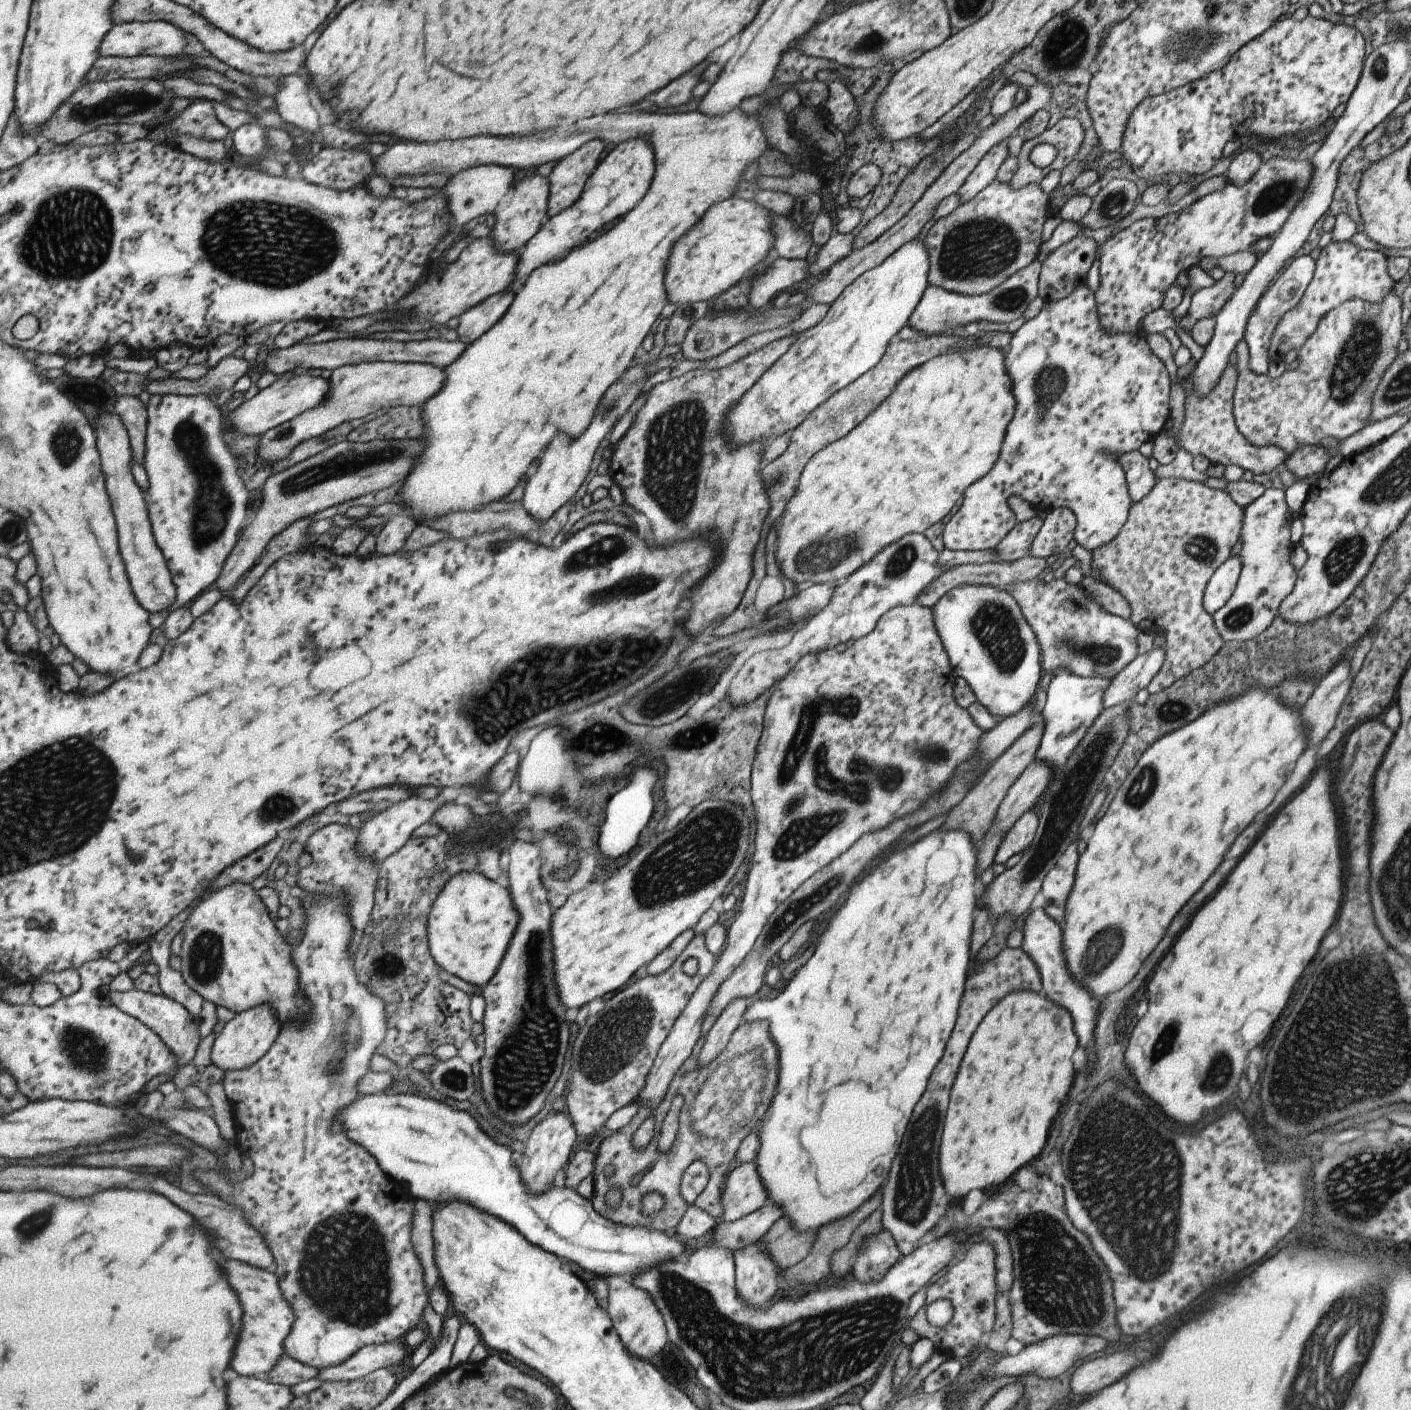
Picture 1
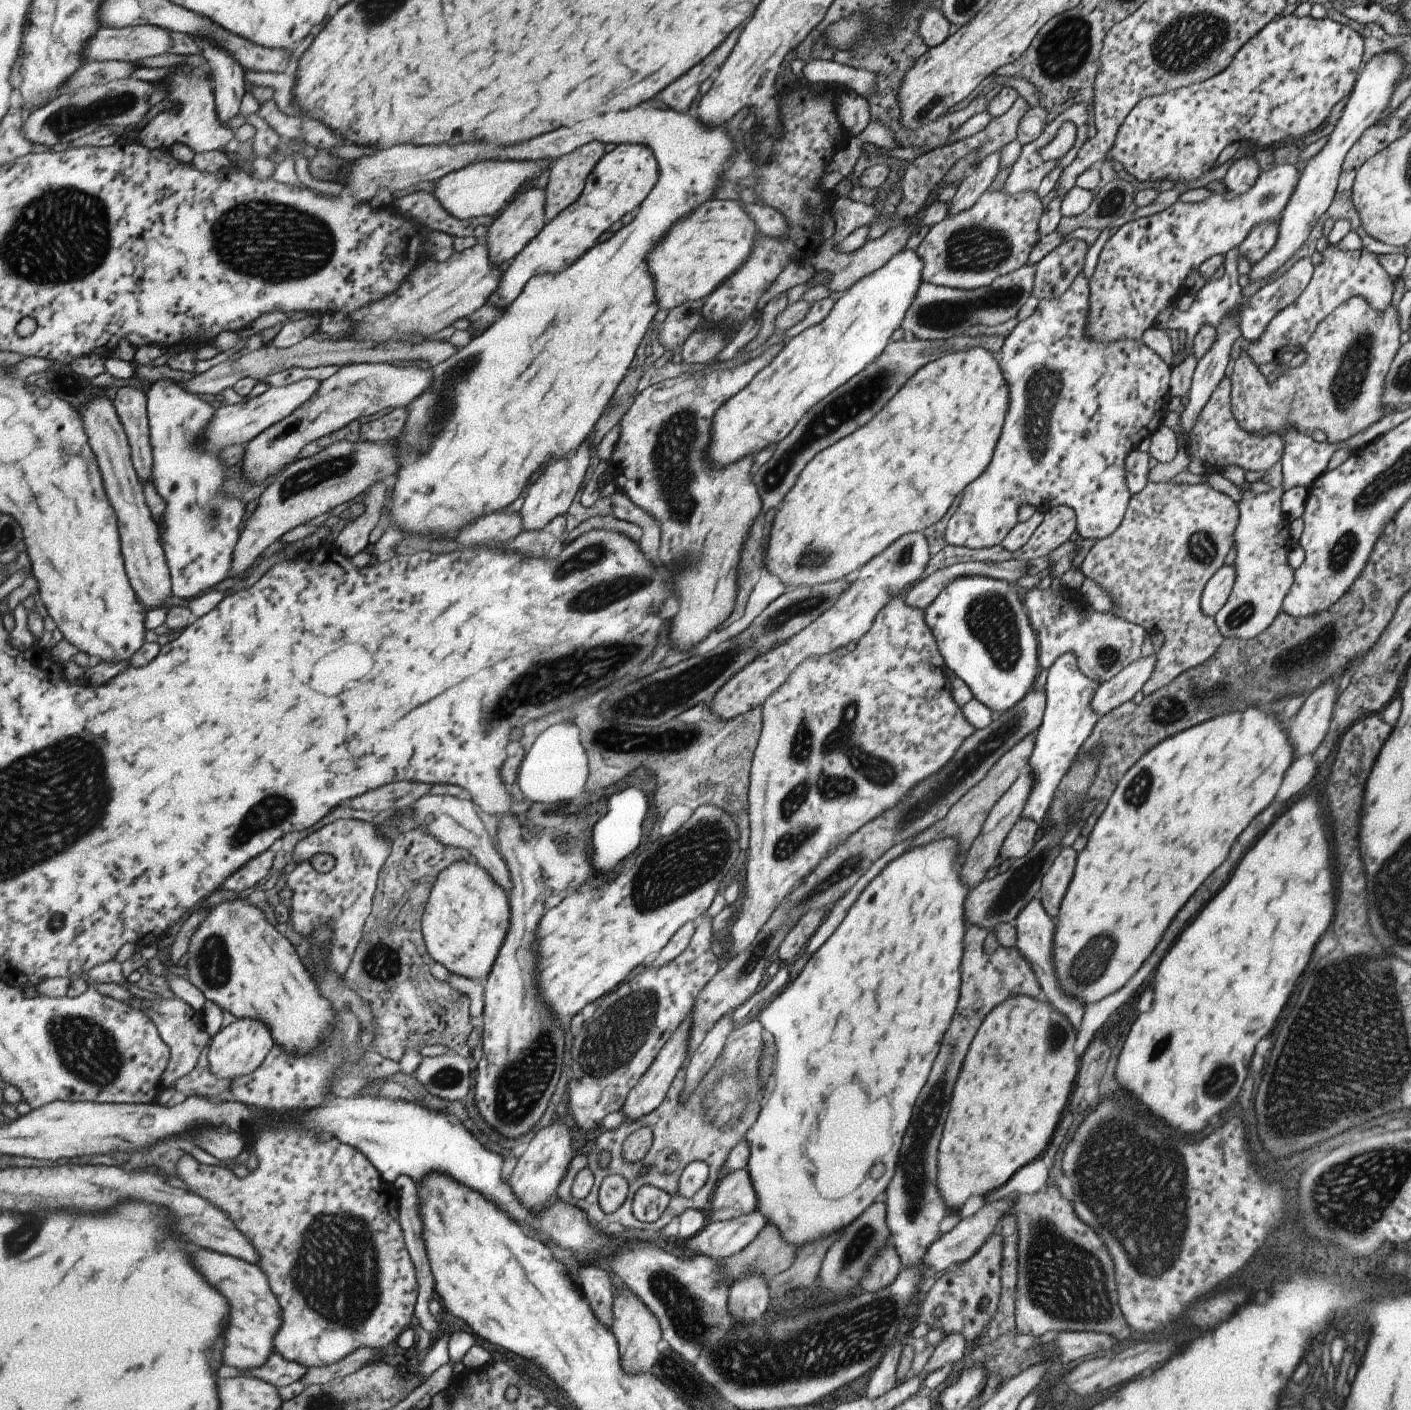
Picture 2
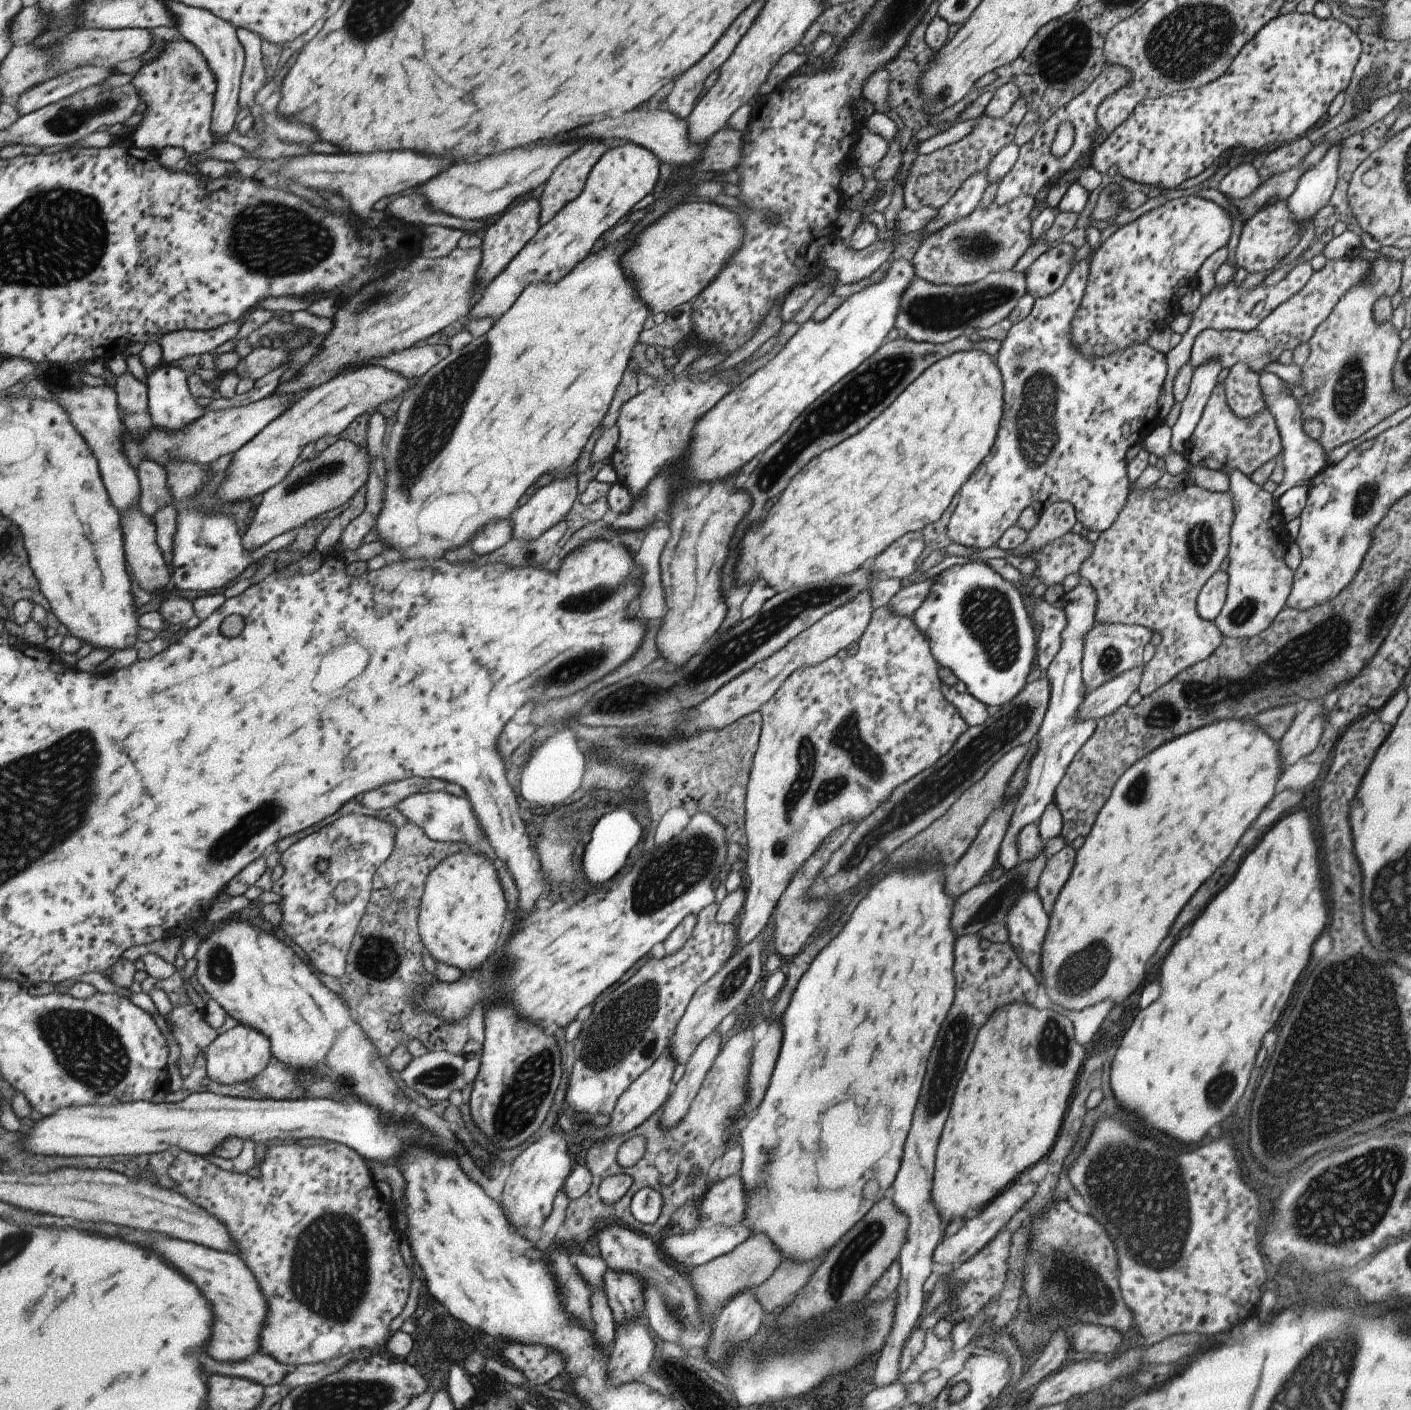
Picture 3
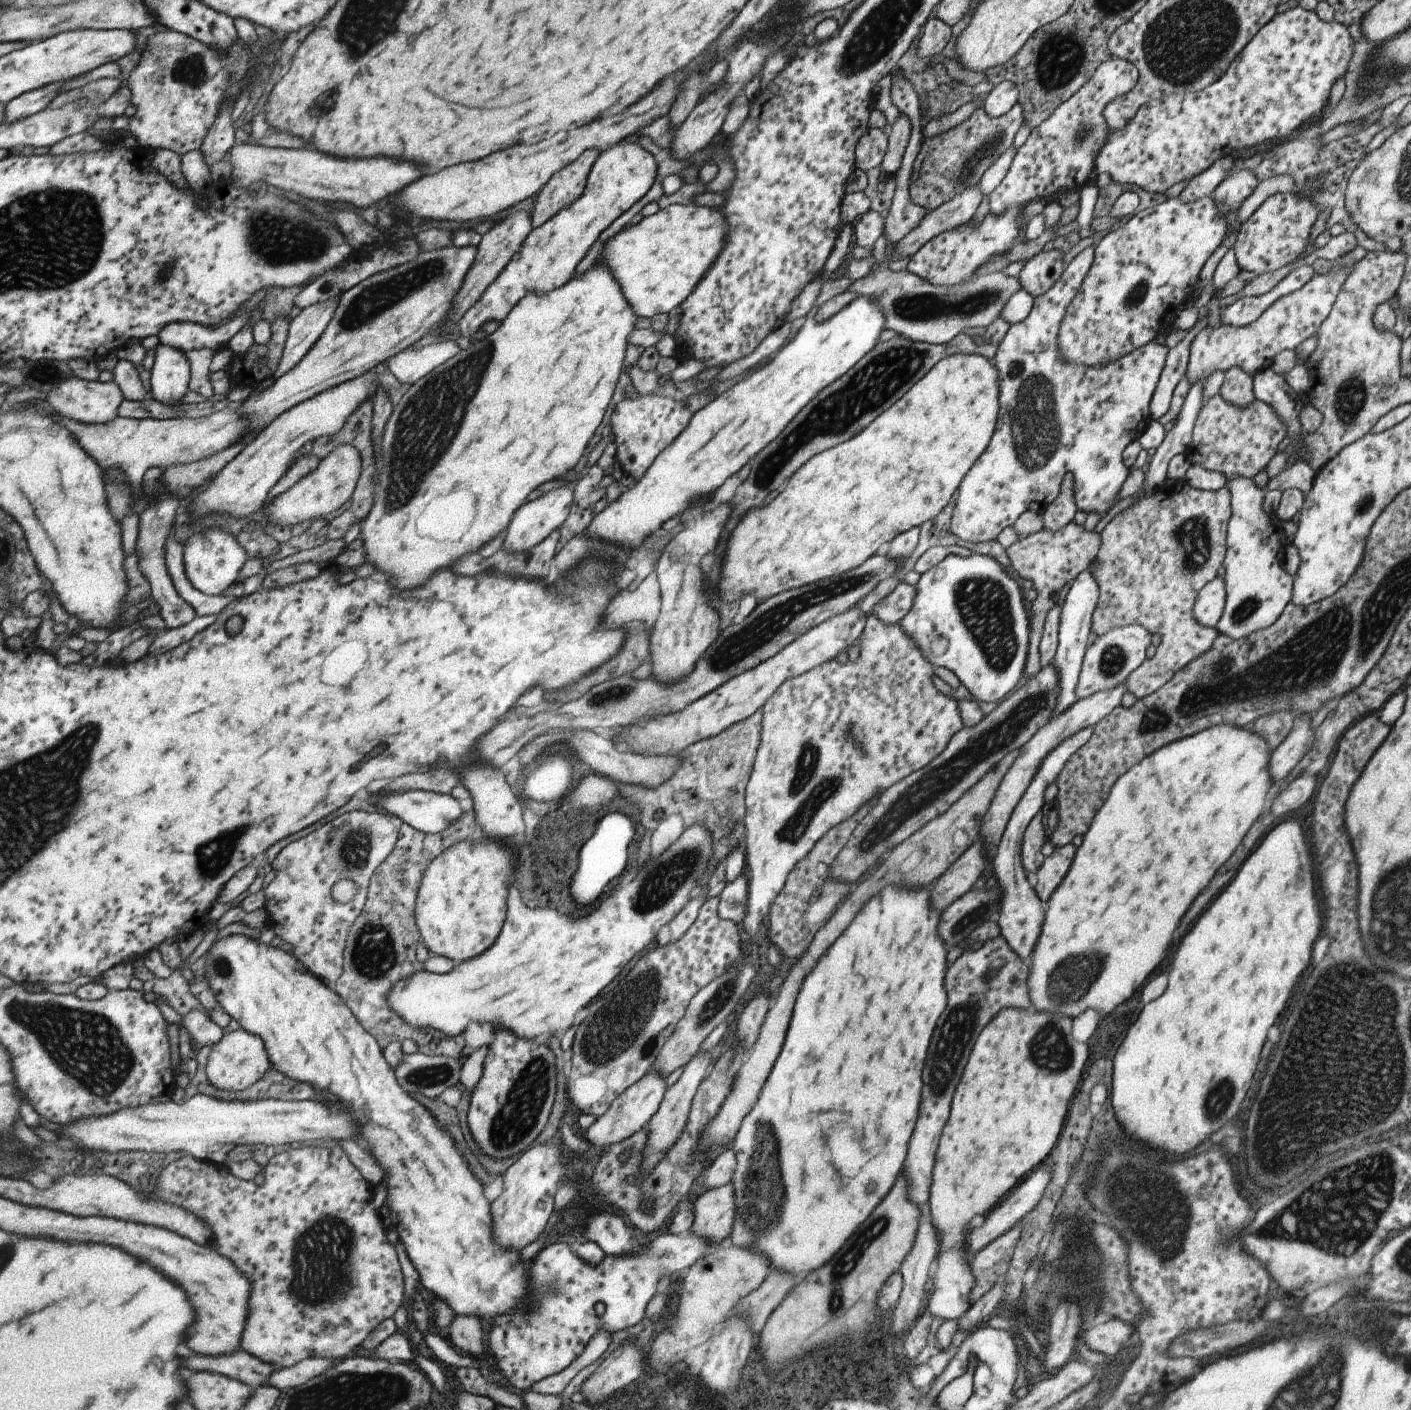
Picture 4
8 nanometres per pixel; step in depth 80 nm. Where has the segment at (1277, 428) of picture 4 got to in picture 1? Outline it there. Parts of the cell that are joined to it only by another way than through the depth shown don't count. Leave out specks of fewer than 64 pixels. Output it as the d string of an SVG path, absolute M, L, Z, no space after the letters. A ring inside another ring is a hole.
M1227 364L1219 377L1217 384L1203 398L1191 394L1184 400L1184 416L1179 423L1177 433L1170 432L1176 444L1184 448L1192 457L1196 454L1205 456L1210 464L1221 466L1235 465L1242 468L1243 472L1253 474L1268 473L1283 464L1286 454L1282 448L1275 445L1257 446L1251 444L1244 436L1239 434L1232 415L1232 392L1236 379L1235 364Z

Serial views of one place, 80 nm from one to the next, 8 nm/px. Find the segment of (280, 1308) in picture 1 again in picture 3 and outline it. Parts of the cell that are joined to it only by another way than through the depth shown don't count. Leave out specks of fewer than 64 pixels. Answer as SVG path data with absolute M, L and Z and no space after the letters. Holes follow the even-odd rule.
M129 1232L121 1236L125 1240L131 1240L133 1244L153 1248L169 1264L175 1264L175 1268L187 1272L187 1276L191 1276L191 1280L195 1280L195 1284L199 1284L199 1288L207 1292L207 1300L215 1304L215 1336L207 1346L209 1356L213 1356L215 1360L236 1363L249 1359L251 1355L257 1355L262 1350L262 1332L266 1328L266 1320L269 1319L270 1304L258 1278L243 1258L235 1253L221 1252L173 1237L157 1242L155 1234L147 1232Z

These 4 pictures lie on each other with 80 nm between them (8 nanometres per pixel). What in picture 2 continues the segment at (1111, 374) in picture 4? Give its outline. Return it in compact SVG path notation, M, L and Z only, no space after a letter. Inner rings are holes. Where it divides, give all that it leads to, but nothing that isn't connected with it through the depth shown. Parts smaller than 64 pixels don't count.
M1081 272L1075 275L1071 284L1059 296L1038 300L1035 310L1025 320L1019 321L1004 338L996 357L1009 394L1007 416L1003 420L1001 436L999 436L999 440L995 444L990 463L987 464L985 470L975 480L972 480L961 489L958 507L947 520L944 530L944 541L947 545L970 549L986 549L999 545L1007 532L1013 528L1013 525L1018 523L1017 508L1023 506L1023 504L1029 504L1029 506L1033 506L1035 511L1042 513L1057 505L1068 506L1075 513L1076 530L1078 536L1081 536L1083 539L1104 539L1119 526L1131 495L1126 485L1124 460L1129 451L1135 449L1143 438L1150 437L1161 424L1160 422L1167 411L1166 406L1169 398L1168 382L1171 368L1153 350L1147 348L1142 339L1121 339L1113 343L1090 341L1083 334L1087 316L1088 280Z

